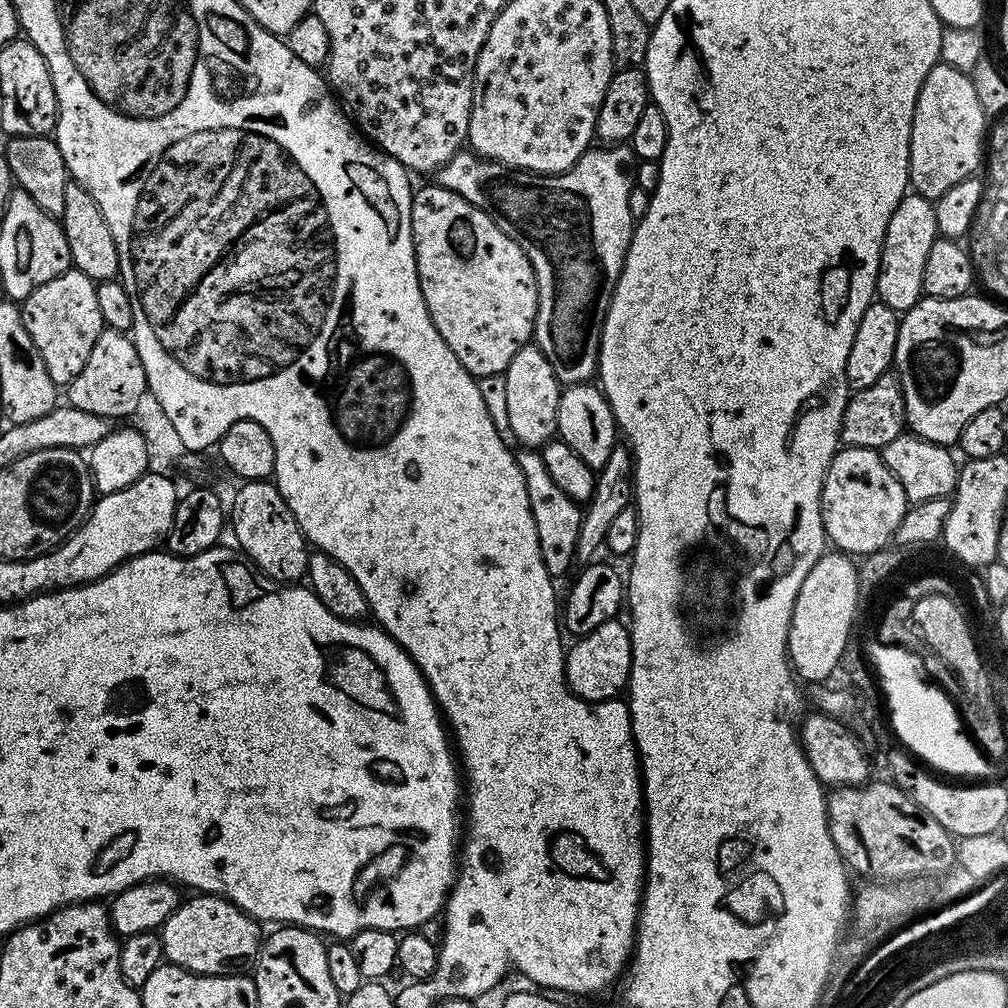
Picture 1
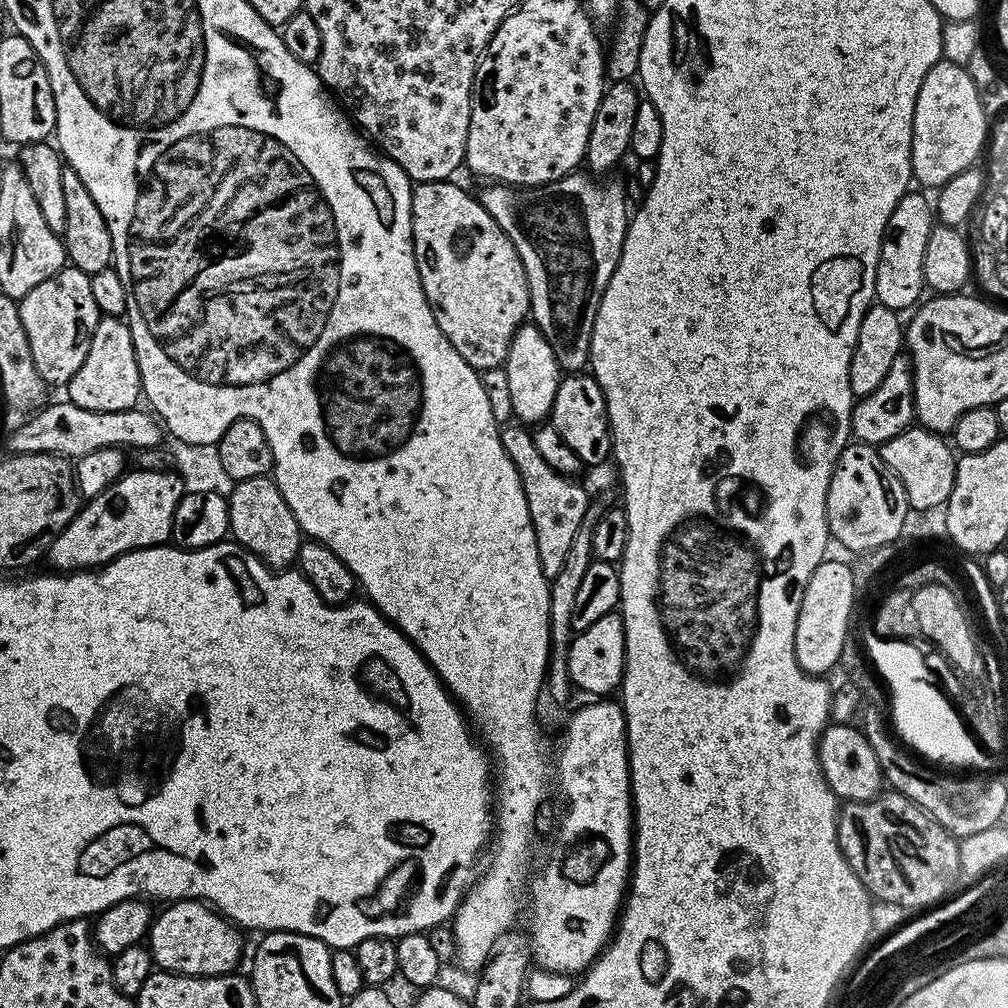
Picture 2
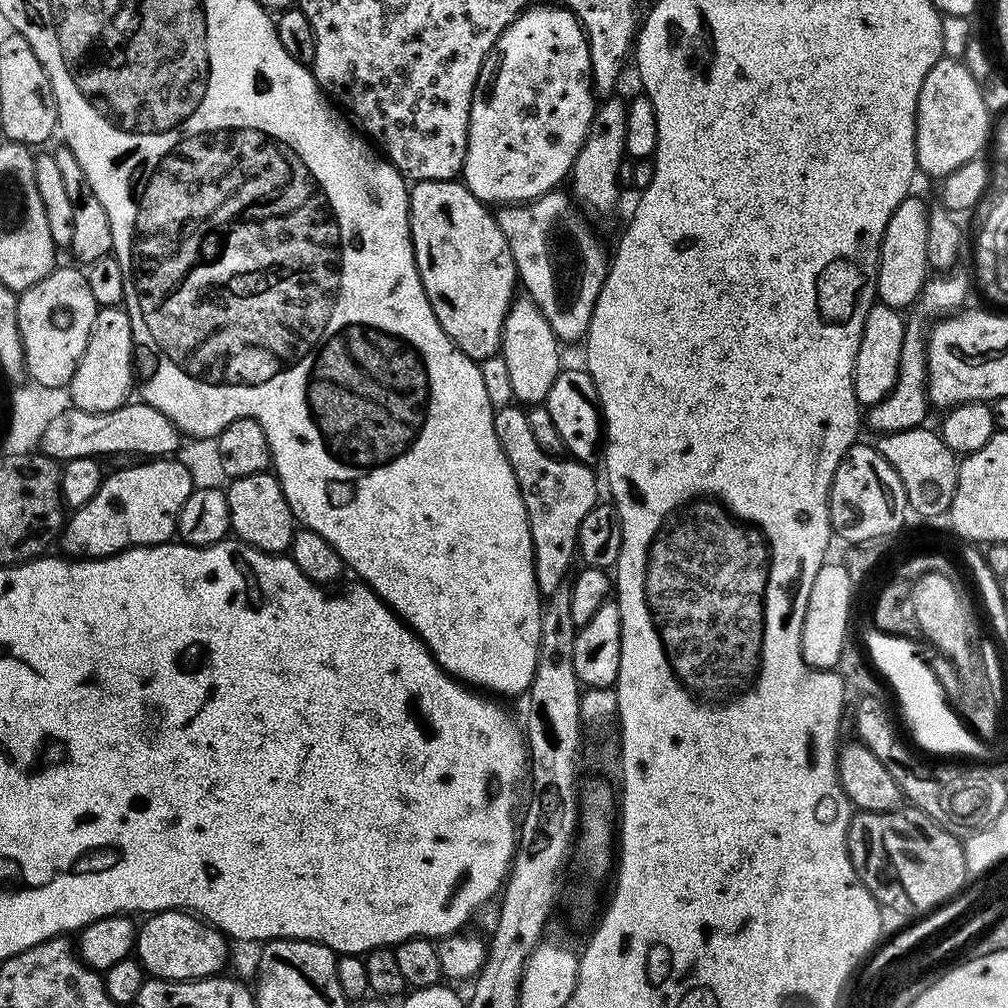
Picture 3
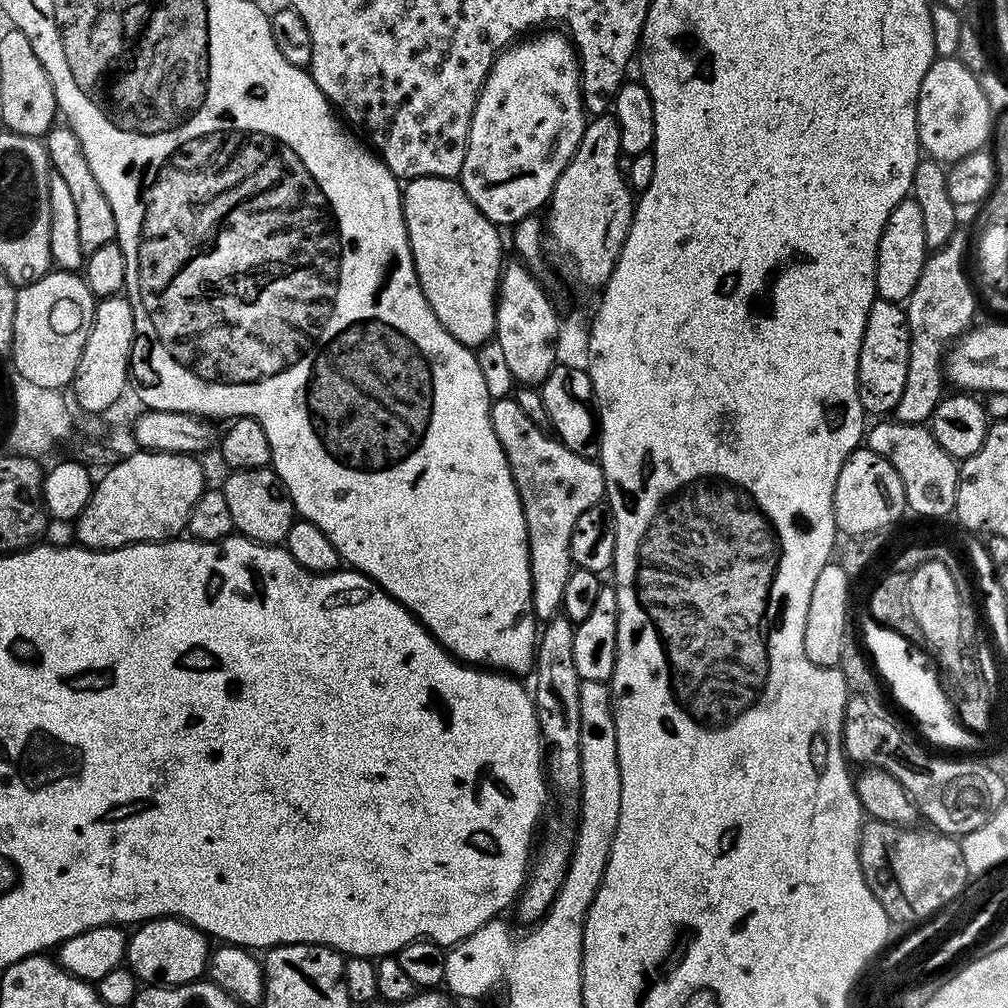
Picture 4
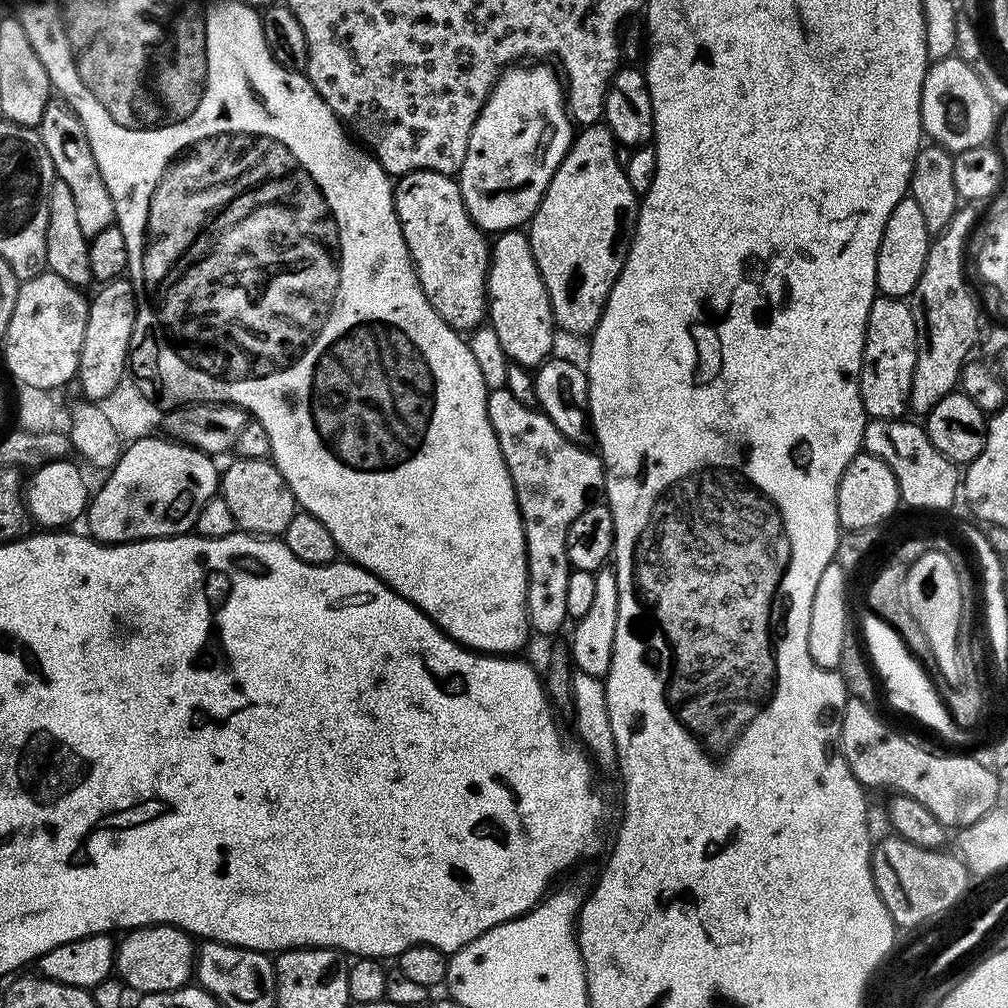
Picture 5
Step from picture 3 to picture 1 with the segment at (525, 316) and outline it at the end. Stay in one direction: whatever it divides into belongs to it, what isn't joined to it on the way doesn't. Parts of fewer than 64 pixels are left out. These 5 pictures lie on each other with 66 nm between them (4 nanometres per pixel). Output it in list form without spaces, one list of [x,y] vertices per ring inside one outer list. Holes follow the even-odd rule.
[[[529,342],[510,358],[510,366],[502,373],[506,382],[506,403],[510,426],[510,436],[528,450],[539,450],[557,435],[556,415],[562,385],[554,374],[550,362],[546,362],[546,354]]]

